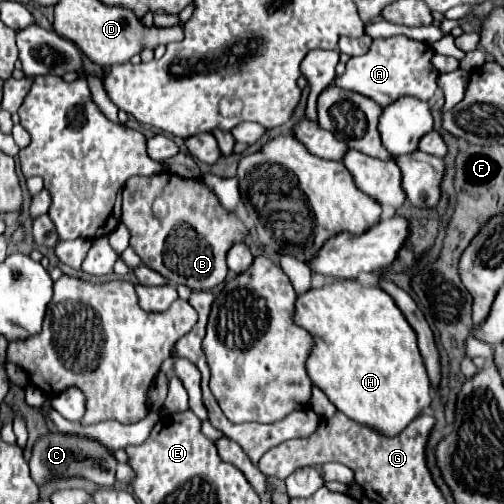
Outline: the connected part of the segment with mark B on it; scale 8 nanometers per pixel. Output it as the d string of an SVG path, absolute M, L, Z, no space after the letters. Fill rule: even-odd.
M172 172L134 176L124 186L122 224L130 230L130 246L142 262L162 274L170 284L186 284L192 290L212 290L226 278L228 250L244 242L248 228L236 214L226 212L210 188L198 178L182 178ZM162 196L168 204L166 216L158 218L152 202ZM180 260L180 266L178 266Z

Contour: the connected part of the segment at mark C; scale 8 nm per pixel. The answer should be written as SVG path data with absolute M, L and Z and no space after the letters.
M48 432L40 436L32 446L30 456L30 474L38 486L46 486L46 482L58 478L86 478L100 488L114 488L116 482L116 458L114 454L100 444L98 440L84 438L78 434L62 434L62 432Z

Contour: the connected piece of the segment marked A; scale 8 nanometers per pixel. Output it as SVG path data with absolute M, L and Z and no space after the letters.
M390 36L378 38L372 42L370 50L362 56L354 56L346 62L346 72L334 78L334 84L342 90L358 92L370 96L380 106L390 106L398 98L414 96L428 102L436 92L436 78L438 70L432 66L434 50L420 40L408 36Z

